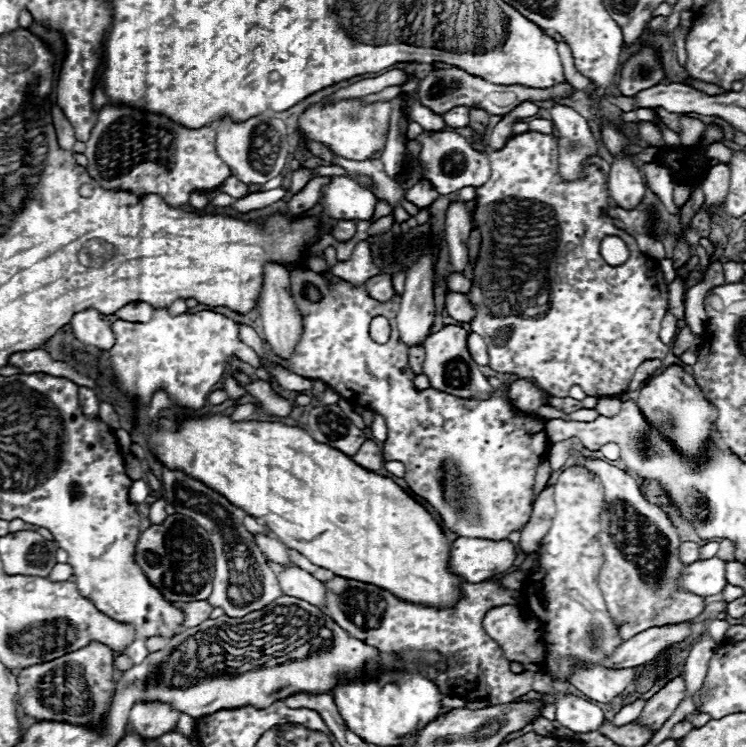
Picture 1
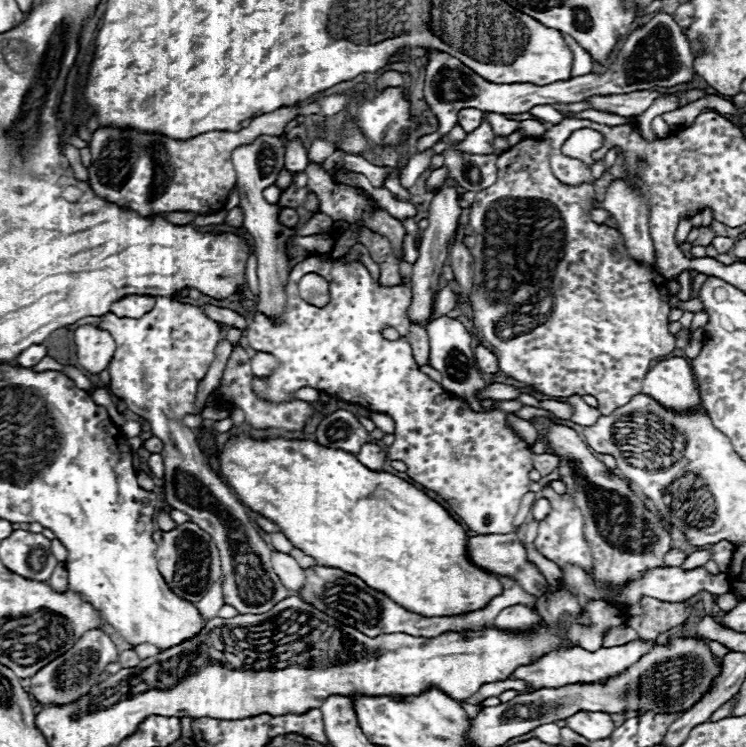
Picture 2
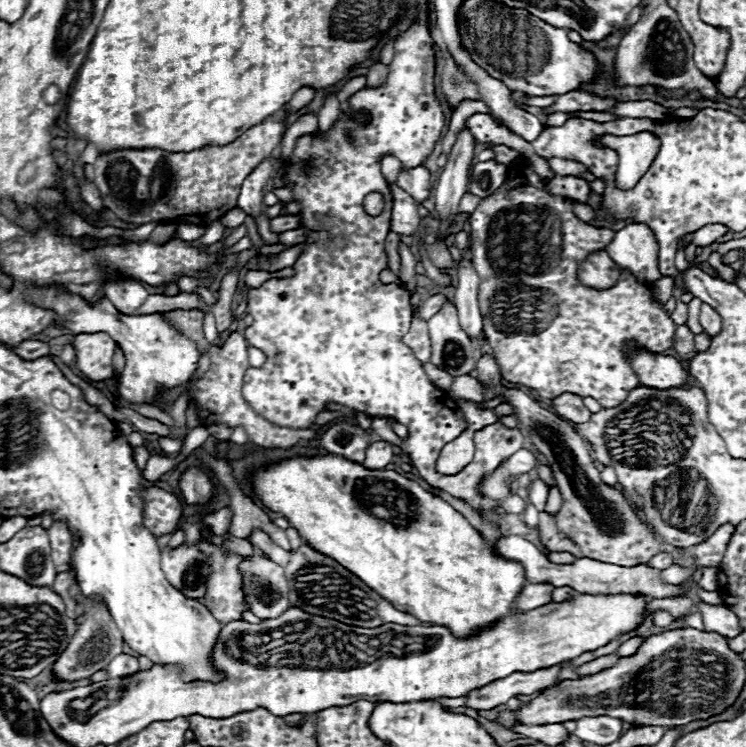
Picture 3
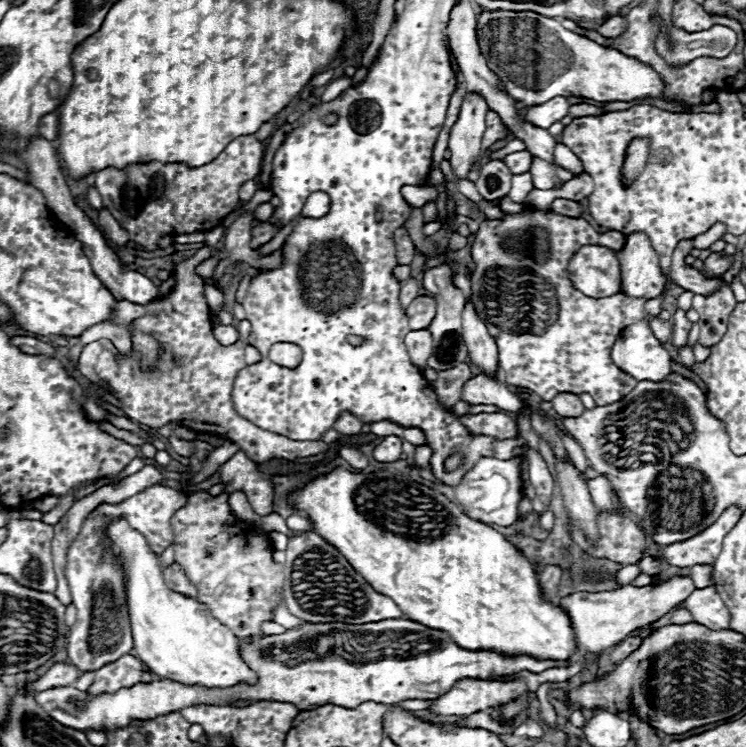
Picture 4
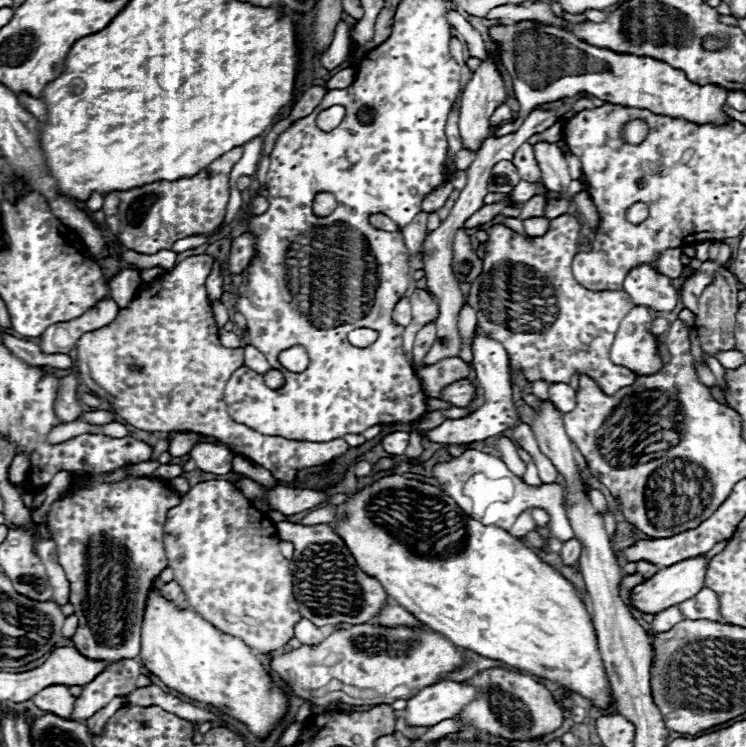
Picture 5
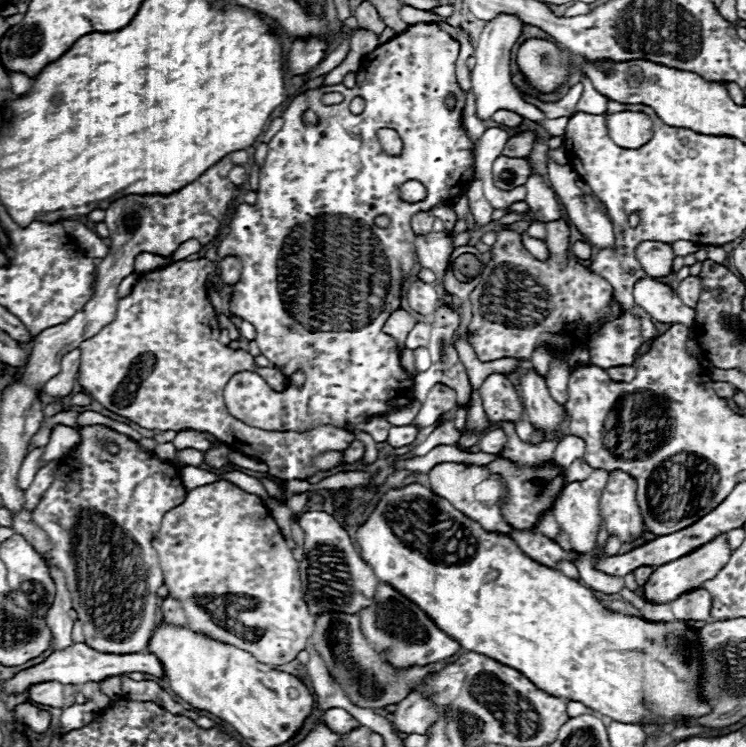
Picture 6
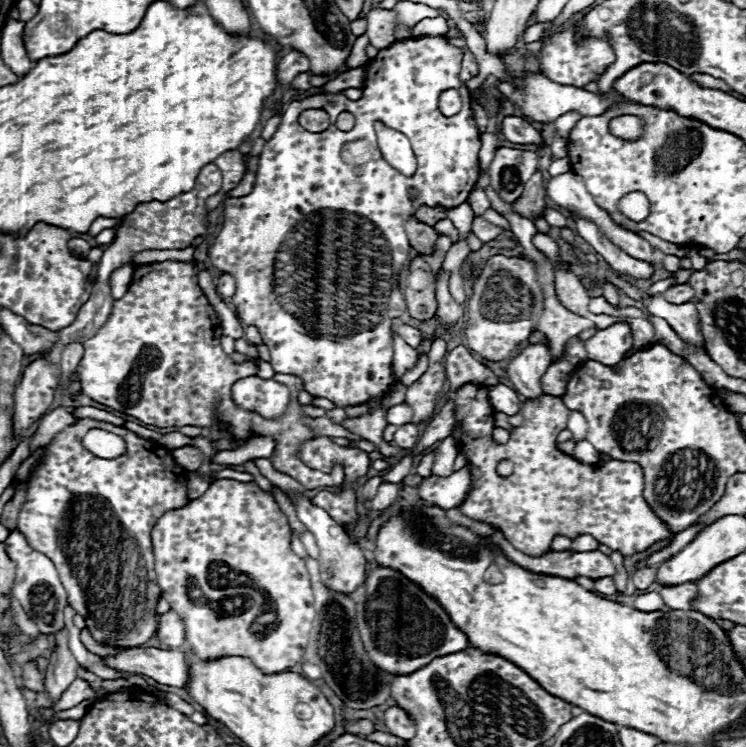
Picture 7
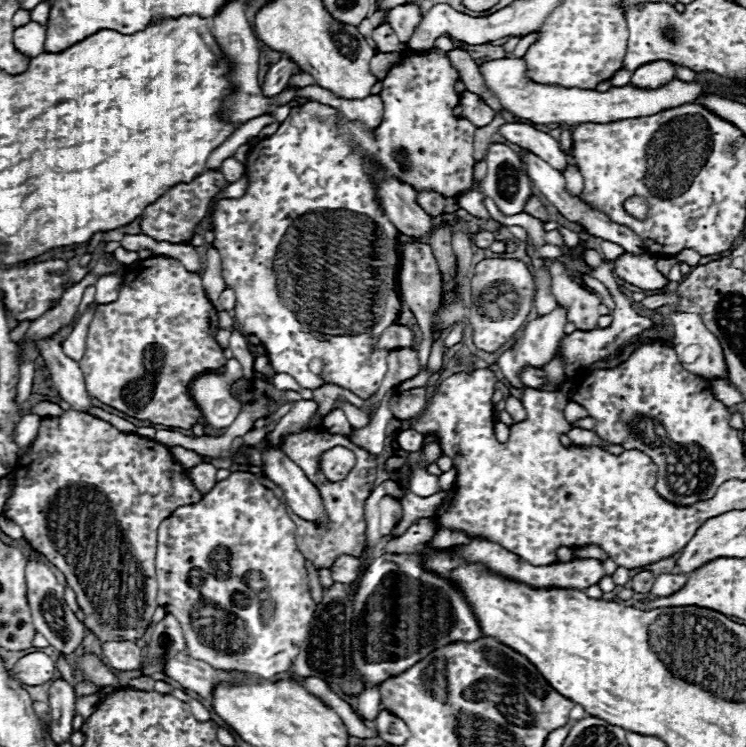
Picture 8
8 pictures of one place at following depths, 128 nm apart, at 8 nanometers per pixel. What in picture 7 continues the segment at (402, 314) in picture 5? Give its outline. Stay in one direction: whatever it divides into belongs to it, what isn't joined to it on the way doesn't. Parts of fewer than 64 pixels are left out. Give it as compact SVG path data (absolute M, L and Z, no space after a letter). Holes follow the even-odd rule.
M394 336L394 378L396 382L418 362L418 352L408 346L400 336Z

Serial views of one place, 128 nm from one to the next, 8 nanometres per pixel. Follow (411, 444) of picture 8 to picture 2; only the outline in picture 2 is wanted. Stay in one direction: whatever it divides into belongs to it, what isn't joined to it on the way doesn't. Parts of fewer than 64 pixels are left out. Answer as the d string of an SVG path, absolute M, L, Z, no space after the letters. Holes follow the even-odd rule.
M364 444L356 456L366 468L370 470L382 470L382 464L386 462L386 448L380 444Z

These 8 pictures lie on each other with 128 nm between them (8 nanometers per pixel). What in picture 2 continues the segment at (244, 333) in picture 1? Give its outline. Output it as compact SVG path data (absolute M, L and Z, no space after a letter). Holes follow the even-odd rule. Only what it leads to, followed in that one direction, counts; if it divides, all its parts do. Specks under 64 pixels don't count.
M202 304L200 310L202 310L208 318L212 318L212 320L216 320L216 322L226 322L228 326L236 326L236 328L240 328L240 330L248 326L248 320L246 320L244 316L236 314L234 310L218 308L218 306L212 306L212 304Z

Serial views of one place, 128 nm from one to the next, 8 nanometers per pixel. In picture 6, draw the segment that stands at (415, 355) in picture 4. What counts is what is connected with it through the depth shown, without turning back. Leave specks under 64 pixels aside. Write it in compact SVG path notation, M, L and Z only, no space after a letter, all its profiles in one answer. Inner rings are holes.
M416 324L406 338L406 348L416 350L416 348L424 348L428 344L428 334L430 334L430 326L428 324Z

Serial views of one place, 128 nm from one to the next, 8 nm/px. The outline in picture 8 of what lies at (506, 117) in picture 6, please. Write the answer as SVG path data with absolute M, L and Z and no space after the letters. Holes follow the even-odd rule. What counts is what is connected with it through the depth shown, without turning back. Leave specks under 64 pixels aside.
M506 122L498 128L498 132L508 142L528 148L538 158L546 160L554 170L558 170L558 172L566 170L566 164L568 164L566 154L560 150L558 142L550 134L536 130L532 124L524 124L524 122Z

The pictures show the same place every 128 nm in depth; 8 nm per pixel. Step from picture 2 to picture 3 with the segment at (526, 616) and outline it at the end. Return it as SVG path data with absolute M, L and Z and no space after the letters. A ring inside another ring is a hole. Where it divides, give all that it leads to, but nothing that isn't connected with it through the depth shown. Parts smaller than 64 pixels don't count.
M544 582L542 584L526 584L522 594L516 600L516 606L522 612L534 610L538 606L544 606L544 604L552 602L552 592L554 592L554 586L544 584Z

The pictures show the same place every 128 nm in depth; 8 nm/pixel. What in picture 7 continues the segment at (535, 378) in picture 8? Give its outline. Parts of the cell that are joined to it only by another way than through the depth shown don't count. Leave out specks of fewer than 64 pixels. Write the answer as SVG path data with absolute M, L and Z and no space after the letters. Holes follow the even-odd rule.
M560 360L550 364L550 368L542 376L542 392L552 396L562 396L566 392L566 384L570 382L574 366L568 364L568 360Z

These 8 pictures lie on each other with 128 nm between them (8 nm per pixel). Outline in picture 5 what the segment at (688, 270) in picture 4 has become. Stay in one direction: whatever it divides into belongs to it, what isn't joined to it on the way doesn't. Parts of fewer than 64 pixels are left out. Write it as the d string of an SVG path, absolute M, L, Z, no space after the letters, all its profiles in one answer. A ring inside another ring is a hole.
M668 248L668 250L662 252L660 258L656 258L650 266L652 266L656 272L668 276L668 278L678 278L678 276L682 274L682 270L684 270L684 266L682 266L682 262L680 262L680 256L682 256L682 248Z

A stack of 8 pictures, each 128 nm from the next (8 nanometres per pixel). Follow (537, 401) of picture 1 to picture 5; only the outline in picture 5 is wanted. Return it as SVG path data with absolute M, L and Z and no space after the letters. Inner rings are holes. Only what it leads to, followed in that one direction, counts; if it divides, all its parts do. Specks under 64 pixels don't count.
M446 358L438 364L424 366L418 376L422 380L422 388L426 388L428 398L440 398L442 388L446 388L452 382L464 380L472 374L472 368L460 360L460 358Z

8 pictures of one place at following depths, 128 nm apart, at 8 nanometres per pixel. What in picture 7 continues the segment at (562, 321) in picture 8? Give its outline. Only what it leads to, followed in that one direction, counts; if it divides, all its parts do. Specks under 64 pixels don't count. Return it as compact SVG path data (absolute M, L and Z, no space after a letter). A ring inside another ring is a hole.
M526 344L506 368L512 388L524 398L538 398L542 394L540 376L546 372L550 362L550 344Z

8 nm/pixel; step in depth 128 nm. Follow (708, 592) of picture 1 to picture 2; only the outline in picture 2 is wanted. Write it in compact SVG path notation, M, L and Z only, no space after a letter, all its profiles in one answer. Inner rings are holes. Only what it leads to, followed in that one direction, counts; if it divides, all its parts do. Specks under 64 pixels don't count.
M654 568L650 572L646 572L644 576L640 576L638 580L630 582L628 586L622 588L622 592L612 592L608 586L602 586L602 596L606 602L610 604L640 604L642 596L654 596L658 600L666 600L666 602L684 602L692 596L696 596L702 590L708 590L710 594L726 594L728 588L728 576L726 574L718 574L718 576L710 576L704 568L694 568L694 570L680 570L680 568Z

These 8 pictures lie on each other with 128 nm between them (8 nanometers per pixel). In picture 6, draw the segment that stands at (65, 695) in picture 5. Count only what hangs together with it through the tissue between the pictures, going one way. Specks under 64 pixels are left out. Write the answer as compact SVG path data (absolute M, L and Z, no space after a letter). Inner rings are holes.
M42 682L42 684L34 684L34 688L30 688L30 700L42 706L50 706L50 708L62 708L64 706L64 686L58 682Z

